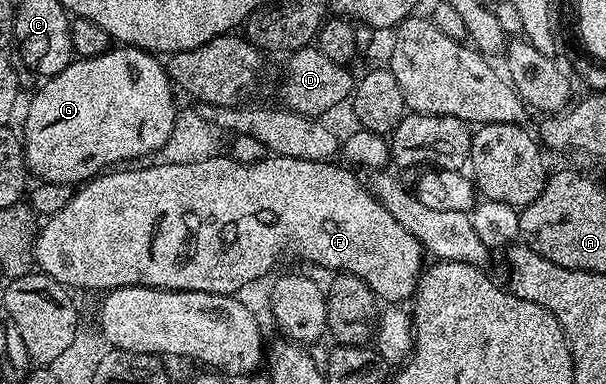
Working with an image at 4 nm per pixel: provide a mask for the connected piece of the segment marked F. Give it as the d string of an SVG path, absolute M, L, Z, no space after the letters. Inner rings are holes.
M271 154L269 157L260 160L258 163L252 163L249 161L238 163L236 160L229 157L219 157L216 159L209 159L208 161L196 161L195 163L167 163L165 161L158 161L158 164L156 164L155 167L134 165L129 169L110 169L103 174L95 175L93 179L81 184L81 186L71 194L69 201L64 205L64 209L60 209L60 213L49 216L49 218L41 224L38 232L38 239L34 243L34 261L40 268L41 274L51 275L56 282L62 284L62 286L67 289L75 289L74 287L79 287L82 291L98 291L97 293L105 293L116 287L155 287L156 289L164 289L165 291L199 291L200 293L216 293L217 295L237 296L239 294L238 290L240 290L241 287L246 287L249 283L254 283L257 279L264 278L265 275L277 265L278 259L284 258L285 255L295 255L298 259L307 259L310 263L319 263L322 267L331 267L331 272L345 273L360 277L360 281L367 283L368 286L374 290L374 294L379 300L386 299L382 301L385 301L390 305L401 304L403 301L409 300L418 289L418 276L421 275L424 270L424 262L422 263L422 257L424 258L423 247L416 237L406 232L404 226L400 225L400 222L396 221L396 218L392 217L391 213L388 213L388 209L386 209L384 205L382 205L372 194L372 192L370 192L367 184L363 182L361 178L358 180L357 177L350 172L353 170L351 170L349 166L341 165L342 167L337 167L336 164L337 162L334 161L317 163L316 161L304 161L303 159L288 157L287 155Z

